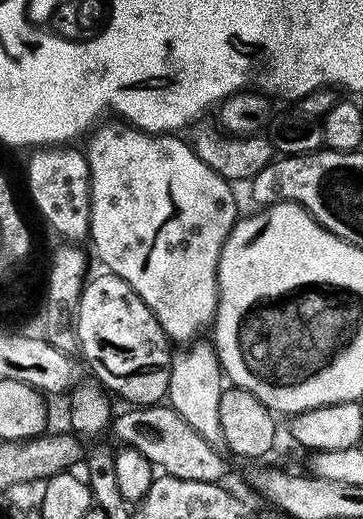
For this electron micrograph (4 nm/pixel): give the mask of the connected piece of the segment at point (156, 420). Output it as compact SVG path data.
M168 404L129 407L126 410L126 413L118 412L112 418L111 432L121 440L122 446L139 451L139 455L146 457L162 474L192 481L218 482L227 470L222 454Z

